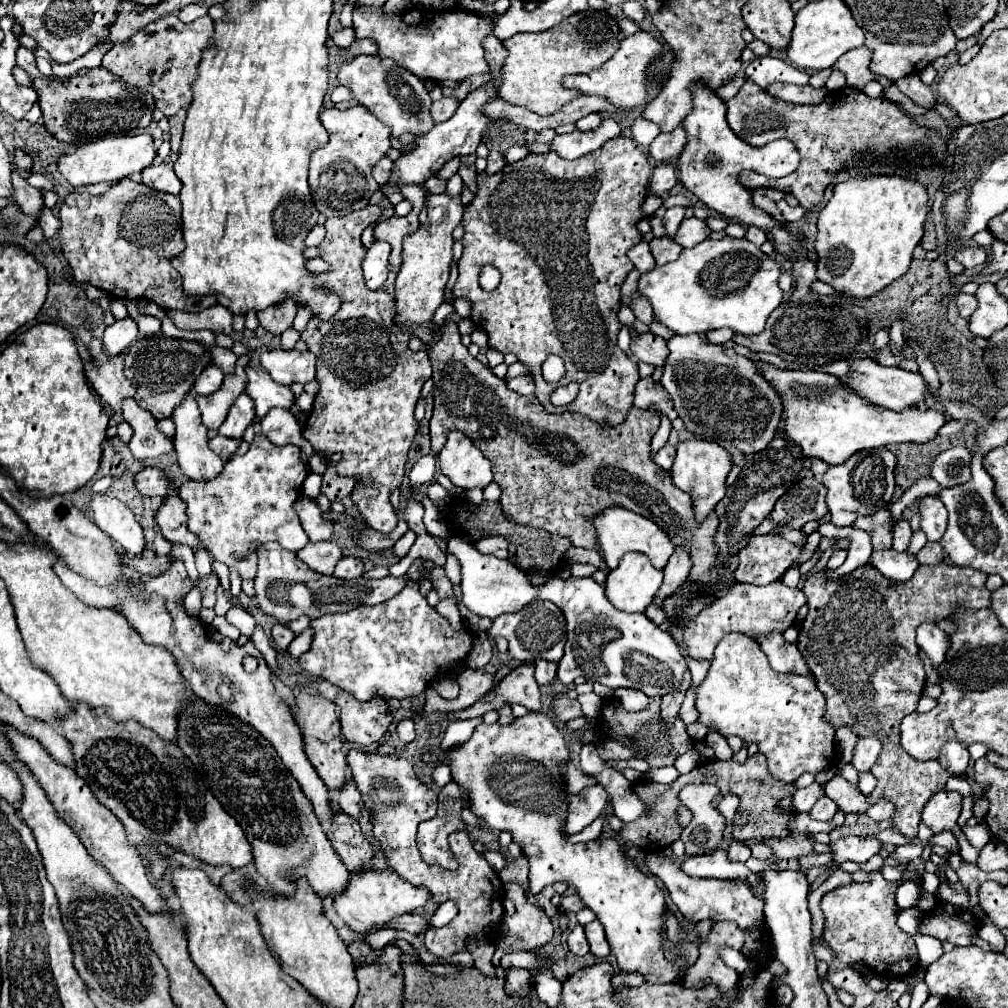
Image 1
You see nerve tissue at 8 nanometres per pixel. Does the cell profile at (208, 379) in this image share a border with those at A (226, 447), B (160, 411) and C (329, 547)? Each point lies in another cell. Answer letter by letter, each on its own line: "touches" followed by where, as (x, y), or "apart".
A: apart
B: touches (200, 374)
C: apart

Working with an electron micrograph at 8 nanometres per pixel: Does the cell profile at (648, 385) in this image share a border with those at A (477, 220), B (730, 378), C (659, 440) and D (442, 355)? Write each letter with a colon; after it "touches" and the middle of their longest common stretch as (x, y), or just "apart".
A: touches (634, 391)
B: touches (670, 398)
C: touches (659, 411)
D: touches (639, 408)

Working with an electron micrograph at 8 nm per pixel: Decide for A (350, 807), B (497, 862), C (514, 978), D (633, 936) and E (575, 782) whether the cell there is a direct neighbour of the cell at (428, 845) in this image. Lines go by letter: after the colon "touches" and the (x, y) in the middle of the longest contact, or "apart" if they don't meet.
A: apart
B: apart
C: apart
D: touches (458, 785)
E: apart

